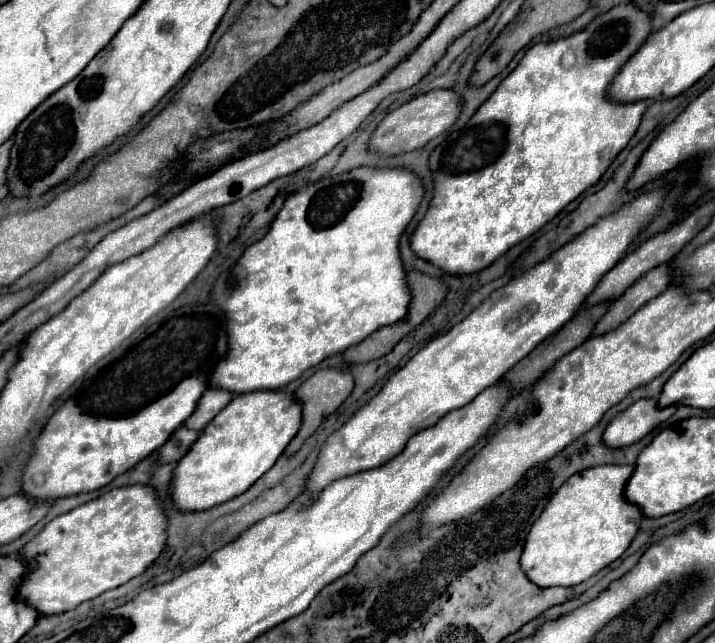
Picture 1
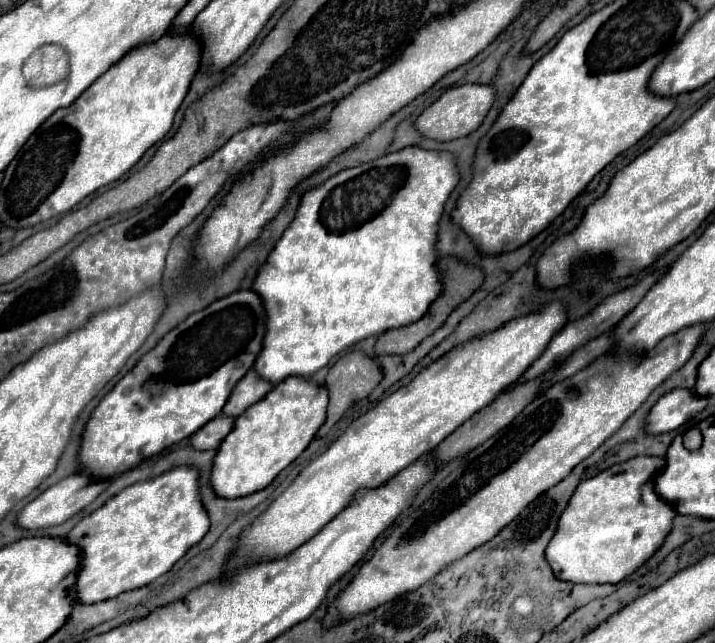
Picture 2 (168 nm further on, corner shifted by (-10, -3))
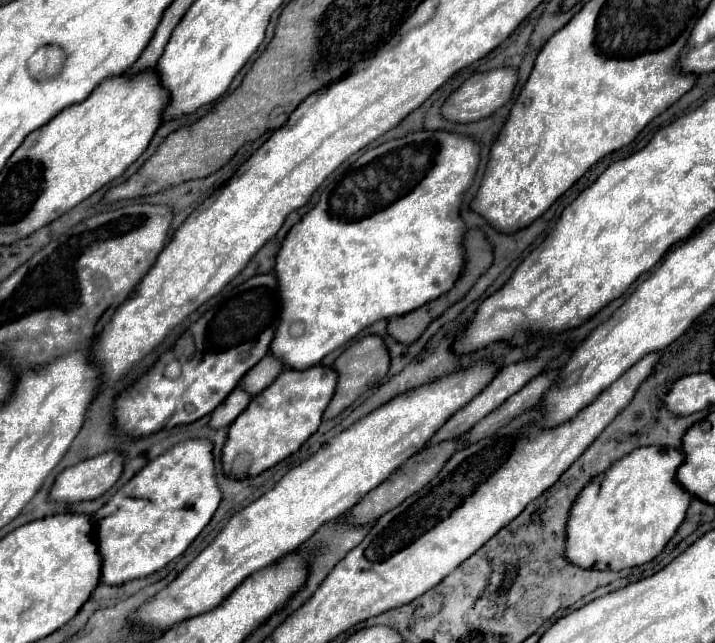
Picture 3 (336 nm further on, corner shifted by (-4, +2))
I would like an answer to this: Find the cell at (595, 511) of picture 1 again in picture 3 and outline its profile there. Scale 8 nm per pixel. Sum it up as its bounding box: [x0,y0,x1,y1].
[564,447,692,571]

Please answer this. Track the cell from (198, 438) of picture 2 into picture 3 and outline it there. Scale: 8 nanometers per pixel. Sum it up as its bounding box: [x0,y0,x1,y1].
[208,387,250,429]

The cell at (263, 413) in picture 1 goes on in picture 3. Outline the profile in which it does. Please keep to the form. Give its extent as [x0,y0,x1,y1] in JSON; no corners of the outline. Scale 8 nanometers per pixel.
[222,367,336,479]

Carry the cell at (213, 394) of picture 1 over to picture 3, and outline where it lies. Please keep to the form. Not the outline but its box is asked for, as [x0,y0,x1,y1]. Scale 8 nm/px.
[240,355,282,395]

